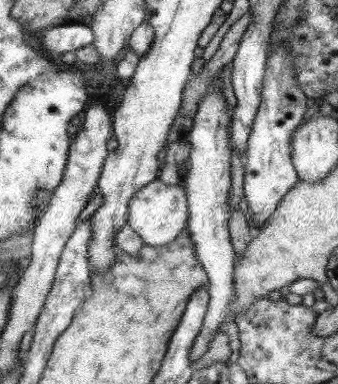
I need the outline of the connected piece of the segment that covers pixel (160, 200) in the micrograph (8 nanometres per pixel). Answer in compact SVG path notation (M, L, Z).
M160 179L150 182L148 185L134 194L129 203L129 220L127 224L134 230L134 233L143 239L147 246L168 246L174 241L188 226L189 202L188 192L184 190L182 184L166 185Z

